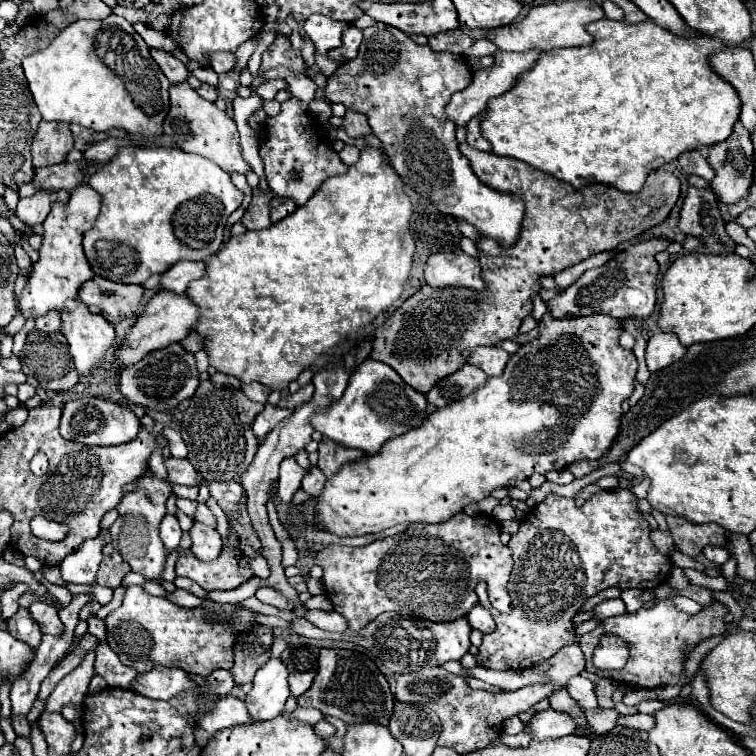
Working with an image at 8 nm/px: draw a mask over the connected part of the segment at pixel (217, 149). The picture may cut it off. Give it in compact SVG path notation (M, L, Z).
M187 82L185 84L175 84L169 90L169 96L171 96L171 110L167 114L163 130L165 130L167 136L171 136L175 140L175 144L181 150L211 158L225 172L231 172L231 174L233 172L237 172L237 174L251 172L251 166L241 156L237 126L225 110L219 110L213 102L201 98Z

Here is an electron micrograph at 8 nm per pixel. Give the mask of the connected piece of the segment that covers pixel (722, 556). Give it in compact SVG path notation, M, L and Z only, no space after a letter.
M707 546L707 548L703 548L703 554L705 554L707 560L711 560L711 562L715 562L719 566L723 566L729 560L727 548L719 548L719 546Z

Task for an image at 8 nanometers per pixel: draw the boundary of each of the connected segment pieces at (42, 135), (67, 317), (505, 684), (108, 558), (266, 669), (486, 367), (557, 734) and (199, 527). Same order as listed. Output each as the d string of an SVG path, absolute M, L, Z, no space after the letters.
M42 120L33 138L33 164L35 168L65 162L67 152L73 148L73 134L65 122Z
M67 300L65 310L61 312L61 332L69 342L69 352L75 360L75 368L79 376L87 376L93 372L95 366L99 366L105 360L105 354L113 350L115 346L115 330L113 326L101 316L101 314L91 314L87 306L79 300Z
M477 666L473 670L467 670L473 678L479 678L487 684L493 684L493 686L499 686L503 690L519 690L521 686L527 686L527 684L533 684L533 682L541 682L541 674L533 672L533 670L521 670L521 672L513 672L513 670L507 670L507 672L497 672L497 670L491 670L491 668L483 668L483 666Z
M107 544L103 548L103 560L97 572L97 584L115 590L121 584L121 578L129 572L131 572L129 564L121 558L121 554L111 544Z
M269 658L253 678L253 690L245 696L247 708L259 722L279 716L289 698L289 670L281 658Z
M479 346L471 352L471 356L467 358L467 364L475 364L479 366L487 376L499 376L505 368L509 360L509 354L501 348L487 348L487 346Z
M549 708L549 710L537 712L529 720L527 730L531 734L531 740L537 740L537 742L557 740L575 732L575 720L563 712L555 712L553 708Z
M195 522L193 528L191 528L191 540L193 540L193 546L191 546L191 552L203 560L203 562L213 562L219 558L221 554L221 536L215 528L209 528L201 522Z

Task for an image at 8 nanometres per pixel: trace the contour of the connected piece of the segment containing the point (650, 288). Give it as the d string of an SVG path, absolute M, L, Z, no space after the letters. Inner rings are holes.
M651 236L649 240L635 242L627 246L623 252L617 252L609 262L599 268L587 270L575 284L567 290L559 292L553 300L547 302L551 314L555 318L561 316L591 316L605 314L611 318L649 318L655 312L655 290L657 290L657 274L659 264L655 262L655 254L667 250L671 242L667 238Z

